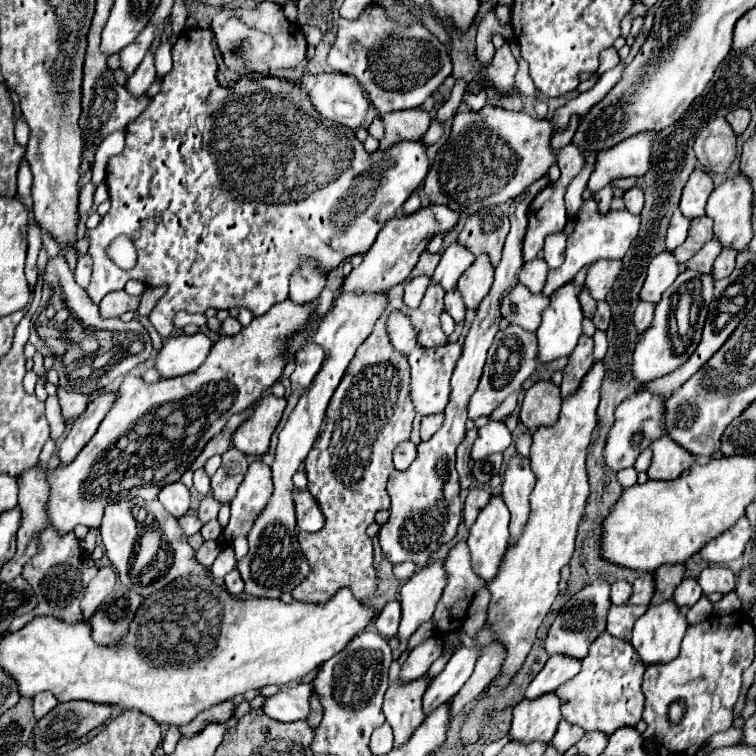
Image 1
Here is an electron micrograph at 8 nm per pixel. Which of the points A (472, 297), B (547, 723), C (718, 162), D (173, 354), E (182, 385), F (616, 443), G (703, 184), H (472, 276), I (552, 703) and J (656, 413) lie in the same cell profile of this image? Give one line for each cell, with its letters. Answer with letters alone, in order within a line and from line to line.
A H
B I
C
D
E
F J
G

